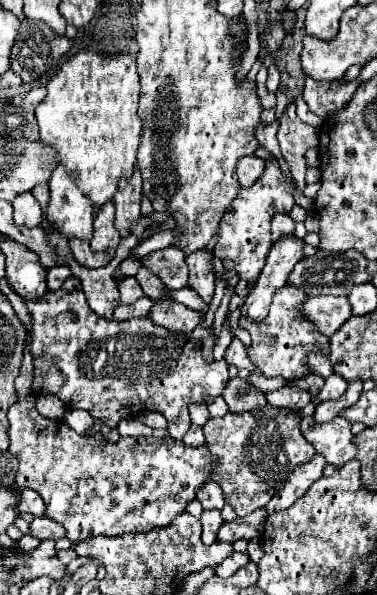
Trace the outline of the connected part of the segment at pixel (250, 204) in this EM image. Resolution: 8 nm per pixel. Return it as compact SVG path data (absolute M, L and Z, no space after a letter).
M268 160L268 166L252 186L242 188L238 196L232 200L230 208L224 212L220 220L220 238L216 244L216 258L220 260L232 260L234 270L240 280L246 280L248 284L256 282L260 276L260 270L264 268L268 250L270 250L270 220L276 212L290 212L294 206L292 198L292 184L286 180L280 172L280 166L276 160Z

